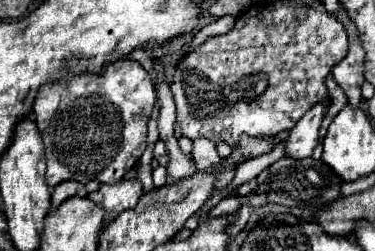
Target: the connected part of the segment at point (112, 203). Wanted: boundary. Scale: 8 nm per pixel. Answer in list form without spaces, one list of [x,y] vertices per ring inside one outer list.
[[[122,179],[114,185],[100,185],[94,193],[88,195],[90,201],[106,209],[106,217],[114,219],[120,211],[134,209],[142,197],[142,183],[138,179]]]

